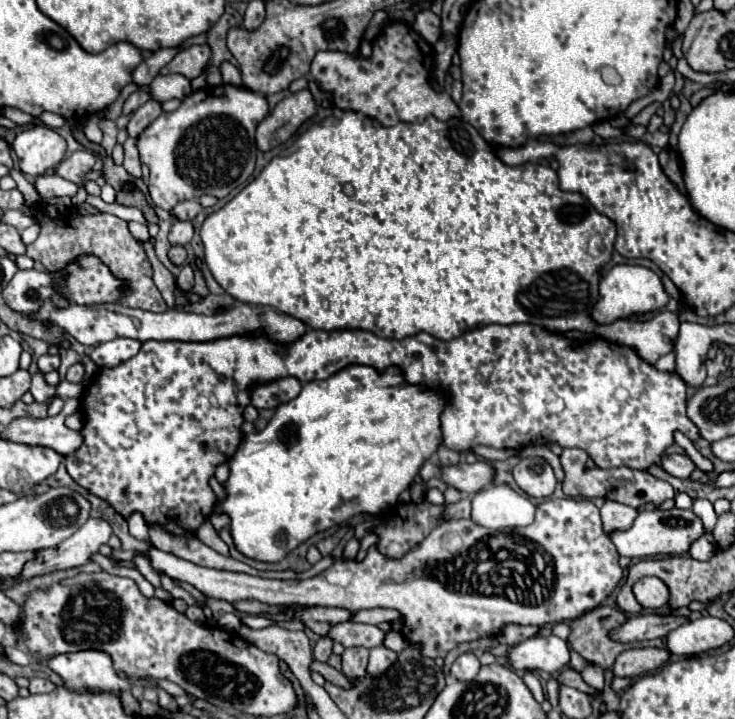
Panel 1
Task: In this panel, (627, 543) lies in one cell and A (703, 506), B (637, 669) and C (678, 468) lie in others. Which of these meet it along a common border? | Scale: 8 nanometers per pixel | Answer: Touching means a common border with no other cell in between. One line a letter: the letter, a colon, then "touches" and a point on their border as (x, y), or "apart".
A: touches (700, 520)
B: apart
C: apart

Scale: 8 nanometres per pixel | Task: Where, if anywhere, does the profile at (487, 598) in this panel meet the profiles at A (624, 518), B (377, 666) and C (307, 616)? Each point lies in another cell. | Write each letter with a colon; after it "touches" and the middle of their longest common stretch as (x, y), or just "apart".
A: touches (602, 521)
B: apart
C: touches (324, 606)

